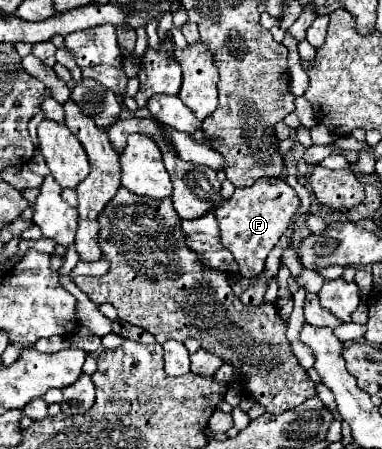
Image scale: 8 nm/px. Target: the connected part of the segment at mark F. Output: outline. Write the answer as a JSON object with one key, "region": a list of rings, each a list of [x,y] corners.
{"region":[[[263,179],[251,187],[235,189],[235,193],[215,211],[219,221],[221,243],[233,253],[241,267],[241,277],[253,279],[265,269],[265,259],[281,235],[287,231],[291,217],[299,209],[297,193],[283,179]]]}

